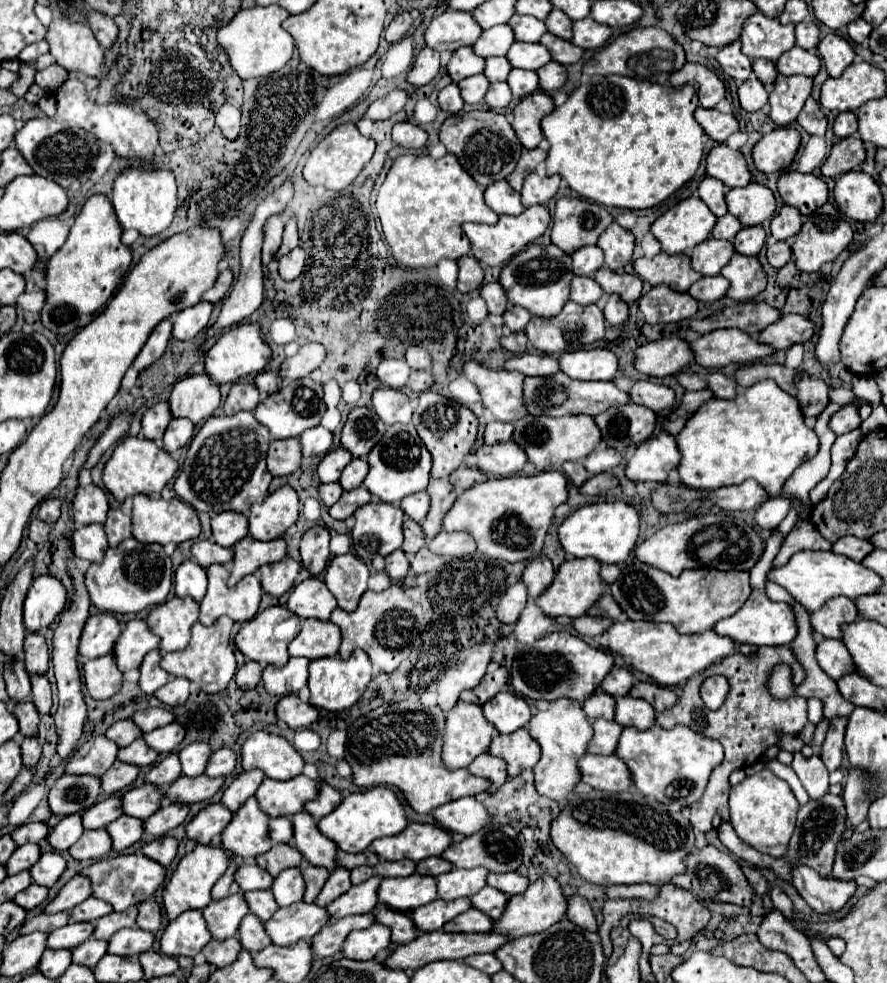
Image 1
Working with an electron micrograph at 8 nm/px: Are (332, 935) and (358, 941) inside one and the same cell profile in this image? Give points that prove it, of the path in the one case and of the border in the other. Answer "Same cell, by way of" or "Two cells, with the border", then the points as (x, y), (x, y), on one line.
Two cells, with the border (341, 954), (345, 940), (349, 937), (350, 933), (353, 933), (357, 930), (369, 929), (370, 927), (376, 925), (376, 923)

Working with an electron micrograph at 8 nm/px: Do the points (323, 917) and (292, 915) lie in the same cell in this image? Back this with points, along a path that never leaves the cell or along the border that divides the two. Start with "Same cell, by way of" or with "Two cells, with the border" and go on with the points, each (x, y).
Same cell, by way of (308, 912)

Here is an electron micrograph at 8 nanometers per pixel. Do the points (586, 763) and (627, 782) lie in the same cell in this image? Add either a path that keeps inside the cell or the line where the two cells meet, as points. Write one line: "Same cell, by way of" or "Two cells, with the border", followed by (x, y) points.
Same cell, by way of (617, 776)

